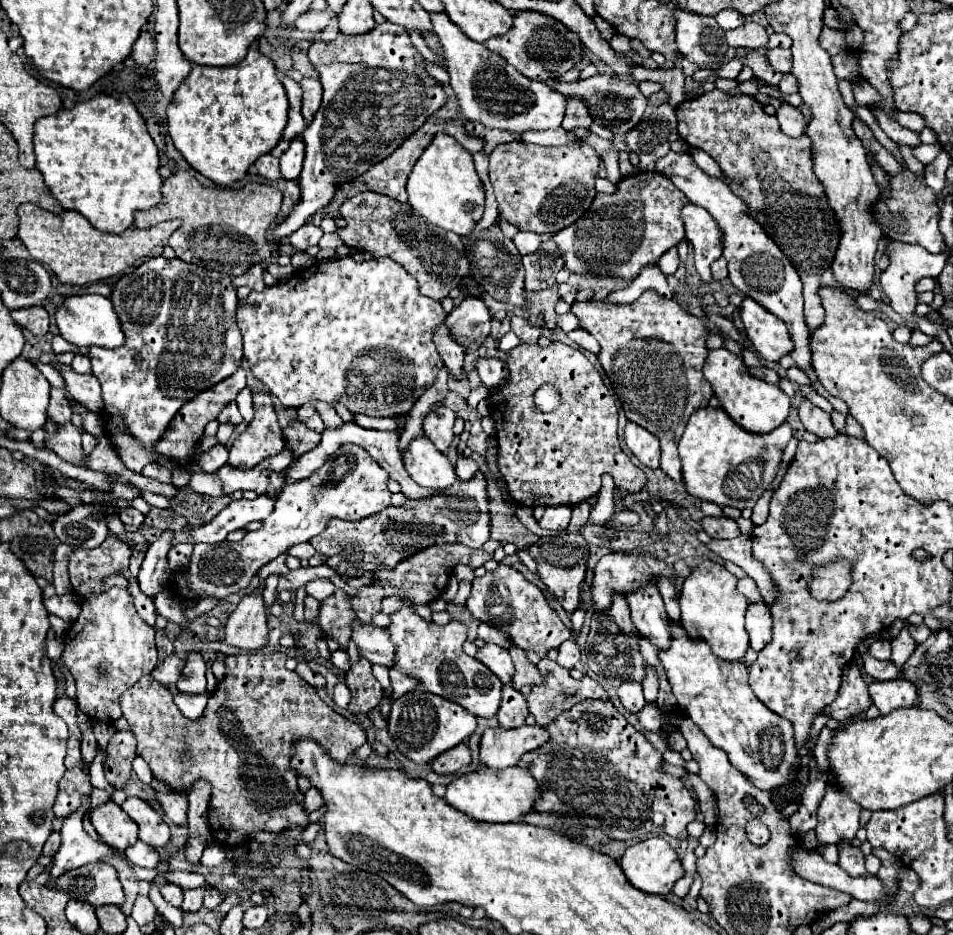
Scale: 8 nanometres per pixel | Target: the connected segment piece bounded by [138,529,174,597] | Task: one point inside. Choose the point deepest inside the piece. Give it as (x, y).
(155, 572)

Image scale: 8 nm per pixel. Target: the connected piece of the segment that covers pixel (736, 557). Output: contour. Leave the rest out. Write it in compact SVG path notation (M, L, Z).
M736 537L736 539L716 539L708 545L714 553L718 553L722 559L726 561L732 561L736 565L740 565L748 577L752 577L764 597L764 603L774 603L776 601L776 591L772 589L772 579L768 575L768 571L758 563L754 561L752 557L752 543L750 543L750 537Z

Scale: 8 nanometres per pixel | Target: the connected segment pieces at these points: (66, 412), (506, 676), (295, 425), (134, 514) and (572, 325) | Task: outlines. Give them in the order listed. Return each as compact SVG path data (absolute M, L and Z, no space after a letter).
M62 389L50 391L50 405L48 405L48 417L56 419L58 423L68 423L72 419L72 409L66 399L66 393Z
M492 643L484 645L482 649L478 649L476 659L482 661L504 685L512 683L512 677L514 677L516 669L512 665L512 659L508 657L508 651L502 649L500 645L492 645Z
M278 414L278 421L282 427L282 433L286 437L286 447L290 447L294 451L294 457L314 449L320 443L320 435L318 431L308 429L304 423L300 423L294 417L286 417L286 415Z
M134 507L122 509L118 517L122 519L122 523L124 523L124 525L130 525L130 527L140 527L140 525L142 525L142 521L144 521L144 515L142 515L140 511L136 511Z
M566 313L566 315L560 315L560 317L556 319L556 325L558 325L560 329L564 329L566 333L570 333L570 331L574 331L574 329L580 327L580 319L578 319L576 315L572 315L572 313Z

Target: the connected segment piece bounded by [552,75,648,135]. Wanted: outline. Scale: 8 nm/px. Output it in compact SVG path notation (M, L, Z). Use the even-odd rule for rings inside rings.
M594 75L588 79L580 79L574 83L564 83L564 81L554 81L552 89L556 89L558 93L562 93L566 99L580 99L588 105L590 113L592 113L592 121L614 129L616 135L624 135L630 129L636 127L636 123L642 119L642 113L648 105L648 99L638 91L638 85L634 83L626 83L624 79L616 77L616 75Z

